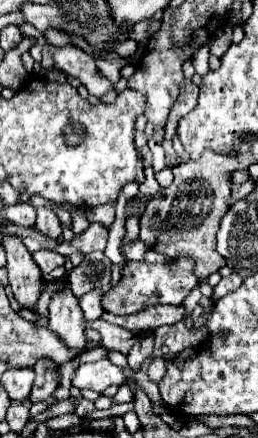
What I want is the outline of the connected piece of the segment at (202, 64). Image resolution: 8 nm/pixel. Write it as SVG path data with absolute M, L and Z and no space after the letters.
M205 43L205 45L195 53L195 57L193 57L193 67L195 67L195 71L197 71L201 77L205 77L205 75L209 73L209 43Z

